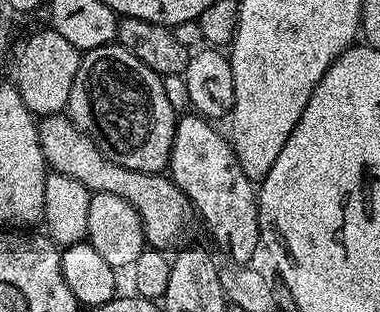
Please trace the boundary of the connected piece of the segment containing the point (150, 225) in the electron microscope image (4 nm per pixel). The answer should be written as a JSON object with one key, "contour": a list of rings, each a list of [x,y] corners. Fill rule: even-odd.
{"contour":[[[66,115],[43,116],[38,127],[38,138],[46,164],[53,172],[76,179],[76,183],[89,189],[91,194],[120,195],[120,199],[132,203],[142,220],[149,248],[169,251],[187,244],[186,236],[190,233],[190,224],[196,221],[196,214],[184,191],[180,191],[169,176],[132,171],[128,167],[120,167],[120,163],[112,163],[112,159],[103,155],[90,136],[75,127]]]}

